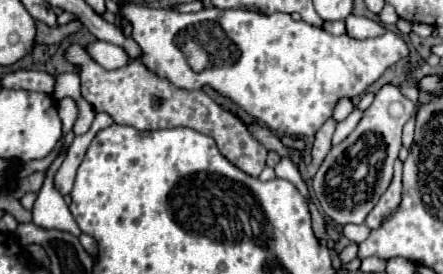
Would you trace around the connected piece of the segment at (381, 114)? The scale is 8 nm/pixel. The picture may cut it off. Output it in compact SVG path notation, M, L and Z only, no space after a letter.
M385 84L373 104L365 110L357 128L337 146L333 146L311 180L321 210L335 224L363 224L367 214L379 202L393 178L393 164L401 150L401 132L409 118L416 114L416 103L405 98L395 84Z

